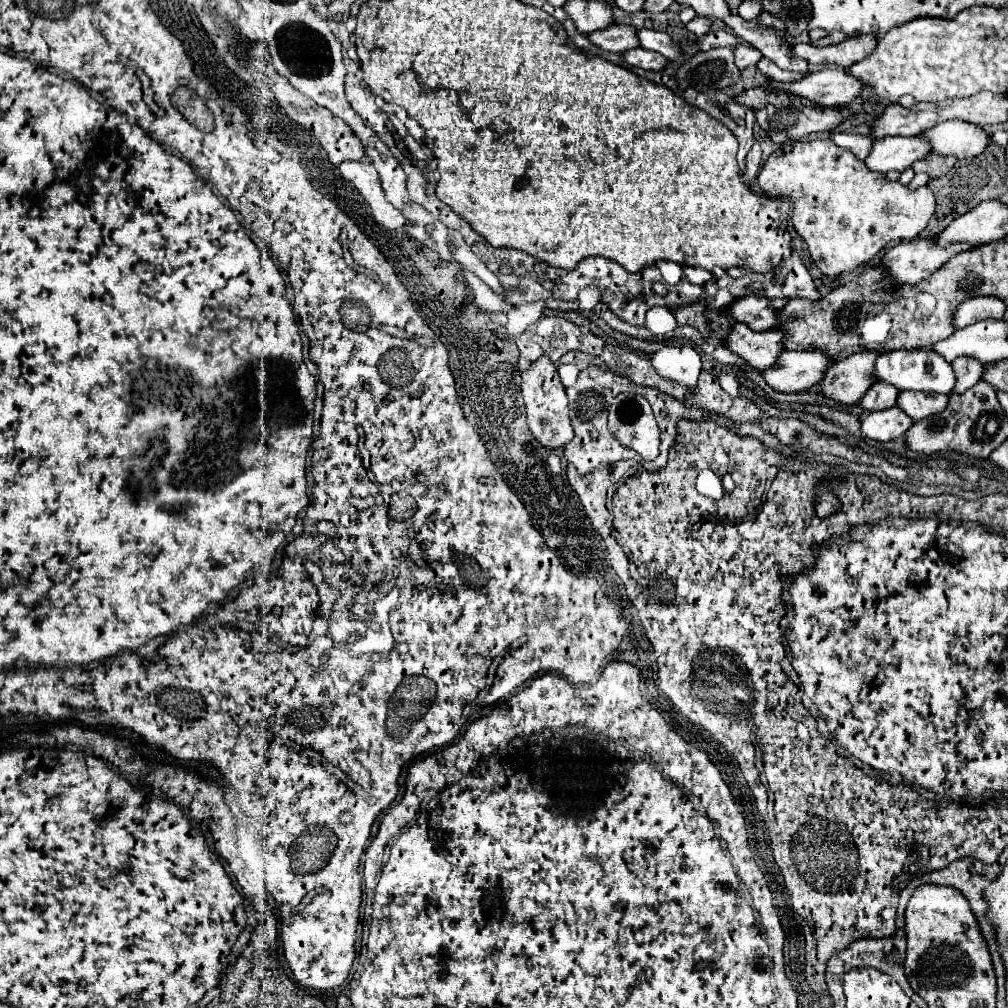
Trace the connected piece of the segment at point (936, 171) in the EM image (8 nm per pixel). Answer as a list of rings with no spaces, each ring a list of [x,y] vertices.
[[[928,156],[928,158],[912,164],[912,170],[916,174],[926,172],[930,178],[942,178],[954,164],[956,164],[956,158],[952,158],[952,156],[948,156],[948,158],[946,156]]]

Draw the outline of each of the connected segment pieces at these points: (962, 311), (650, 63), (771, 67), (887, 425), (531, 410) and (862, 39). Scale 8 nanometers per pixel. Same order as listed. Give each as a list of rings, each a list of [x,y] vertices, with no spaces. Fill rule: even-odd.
[[[984,296],[966,298],[952,312],[952,326],[966,328],[966,326],[976,324],[980,320],[990,320],[990,318],[1000,320],[1004,316],[1004,310],[1006,310],[1006,306],[996,298],[984,298]]]
[[[632,48],[628,52],[622,54],[624,56],[624,62],[628,66],[634,66],[634,68],[642,68],[642,70],[662,70],[666,66],[666,58],[656,54],[656,52],[650,52],[650,50],[644,50],[644,48]]]
[[[762,58],[760,62],[758,62],[758,70],[762,72],[762,74],[766,74],[768,78],[772,78],[772,80],[798,80],[800,76],[796,76],[796,72],[784,72],[782,68],[778,68],[772,60],[768,60],[768,58]]]
[[[892,406],[888,410],[870,412],[862,420],[862,436],[876,442],[888,442],[888,440],[904,436],[906,428],[912,424],[914,420],[910,416],[900,412],[900,408]]]
[[[542,356],[538,362],[534,362],[528,370],[522,372],[522,396],[532,436],[548,450],[562,450],[574,438],[574,432],[568,418],[568,400],[564,386],[560,382],[556,366],[546,356]]]
[[[856,36],[846,38],[840,44],[834,46],[812,46],[812,44],[796,44],[792,46],[792,54],[798,58],[808,60],[812,66],[844,66],[850,68],[856,60],[862,60],[876,48],[874,36]]]

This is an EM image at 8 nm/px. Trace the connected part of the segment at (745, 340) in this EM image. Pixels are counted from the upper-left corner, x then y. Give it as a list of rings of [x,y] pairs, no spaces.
[[[740,322],[732,326],[724,338],[724,346],[756,370],[768,368],[768,364],[772,364],[772,360],[776,360],[776,356],[784,350],[780,348],[778,332],[752,332],[746,324]]]

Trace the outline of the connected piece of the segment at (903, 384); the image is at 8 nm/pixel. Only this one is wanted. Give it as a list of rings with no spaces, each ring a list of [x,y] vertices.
[[[896,350],[896,352],[880,354],[874,364],[874,378],[876,382],[886,382],[900,388],[900,392],[918,390],[918,392],[950,394],[954,384],[952,366],[942,356],[936,356],[936,352],[932,350]]]

